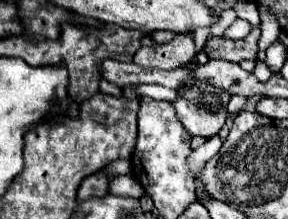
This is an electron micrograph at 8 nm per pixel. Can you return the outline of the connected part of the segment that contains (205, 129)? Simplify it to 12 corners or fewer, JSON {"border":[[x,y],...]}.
{"border":[[210,84],[180,90],[174,102],[192,136],[218,134],[230,96]]}

